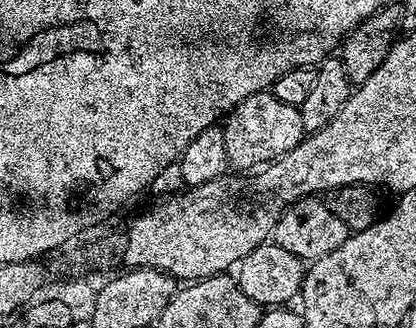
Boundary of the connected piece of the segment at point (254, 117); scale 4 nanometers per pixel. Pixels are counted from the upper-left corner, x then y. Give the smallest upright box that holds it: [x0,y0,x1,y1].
[223,90,307,172]

